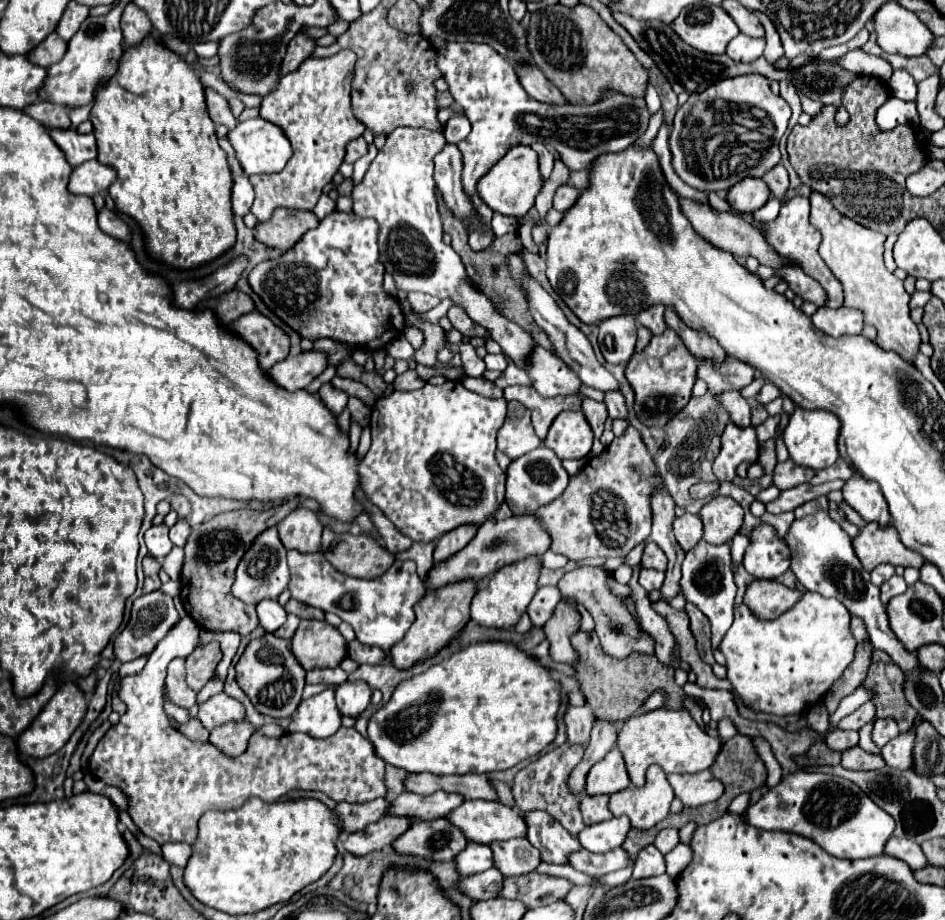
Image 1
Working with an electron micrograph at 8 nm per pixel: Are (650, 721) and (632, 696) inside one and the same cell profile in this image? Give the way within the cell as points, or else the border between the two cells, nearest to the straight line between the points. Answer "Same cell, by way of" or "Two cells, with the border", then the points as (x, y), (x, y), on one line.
Two cells, with the border (620, 726), (626, 720), (628, 720), (628, 718), (635, 716), (637, 713)

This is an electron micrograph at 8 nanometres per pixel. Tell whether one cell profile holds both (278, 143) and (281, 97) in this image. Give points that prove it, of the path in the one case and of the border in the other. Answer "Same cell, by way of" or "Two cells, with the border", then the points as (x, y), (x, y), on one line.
Two cells, with the border (249, 177), (254, 174), (281, 172), (293, 154), (292, 145), (288, 138), (286, 138), (284, 131), (279, 126), (260, 117)

